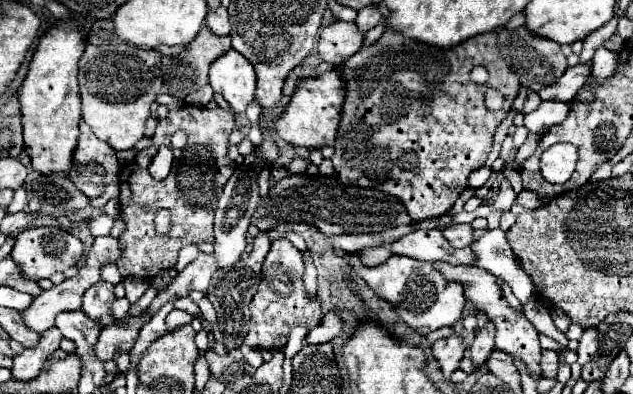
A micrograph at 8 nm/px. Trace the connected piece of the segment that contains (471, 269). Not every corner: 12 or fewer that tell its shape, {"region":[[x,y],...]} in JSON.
{"region":[[433,262],[497,328],[495,348],[541,376],[539,332],[513,310],[497,278],[463,264]]}

